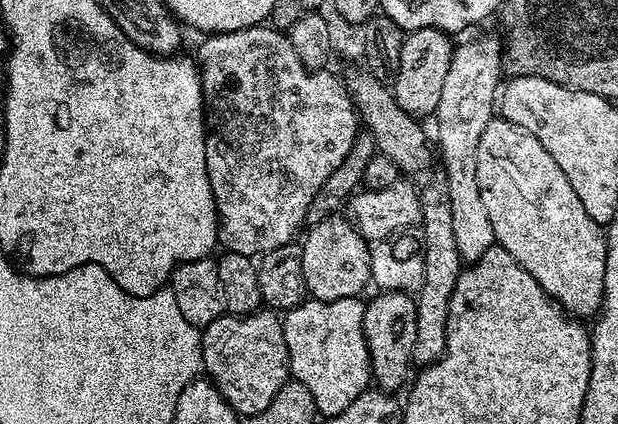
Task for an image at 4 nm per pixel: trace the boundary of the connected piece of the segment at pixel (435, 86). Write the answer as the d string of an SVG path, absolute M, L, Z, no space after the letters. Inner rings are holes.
M422 27L418 31L411 31L403 38L400 49L400 73L392 84L394 100L402 111L415 117L422 115L433 116L440 105L440 93L444 90L444 77L448 74L448 65L454 56L455 44L450 43L451 36L437 27Z

